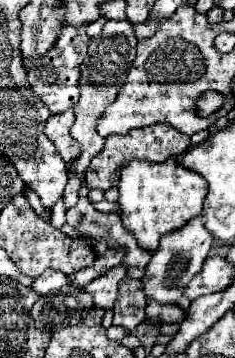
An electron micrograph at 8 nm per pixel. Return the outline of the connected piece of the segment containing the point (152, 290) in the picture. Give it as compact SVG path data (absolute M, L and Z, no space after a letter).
M197 215L185 227L161 237L159 249L153 253L147 273L141 281L145 297L149 297L157 303L177 303L181 299L181 291L185 289L189 279L193 279L201 271L201 265L207 259L213 241L215 241L215 237L205 229L205 215Z

